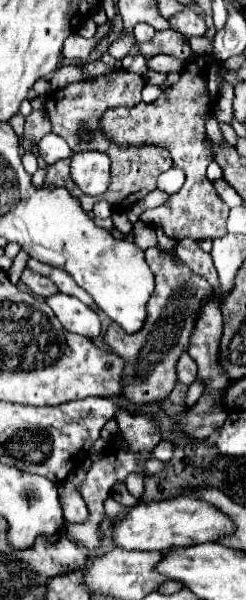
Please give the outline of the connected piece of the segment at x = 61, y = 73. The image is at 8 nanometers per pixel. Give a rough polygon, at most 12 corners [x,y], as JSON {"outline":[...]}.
{"outline":[[62,65],[54,71],[52,91],[82,81],[82,67]]}

